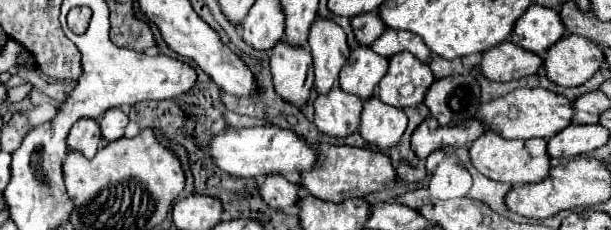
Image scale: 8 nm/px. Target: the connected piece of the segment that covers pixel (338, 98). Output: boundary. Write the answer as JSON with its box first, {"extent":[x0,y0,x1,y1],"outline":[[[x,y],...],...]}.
{"extent":[314,86,362,138],"outline":[[[334,86],[326,96],[318,96],[314,108],[316,108],[314,124],[320,132],[328,136],[344,138],[358,130],[362,100],[342,92],[340,86]]]}

